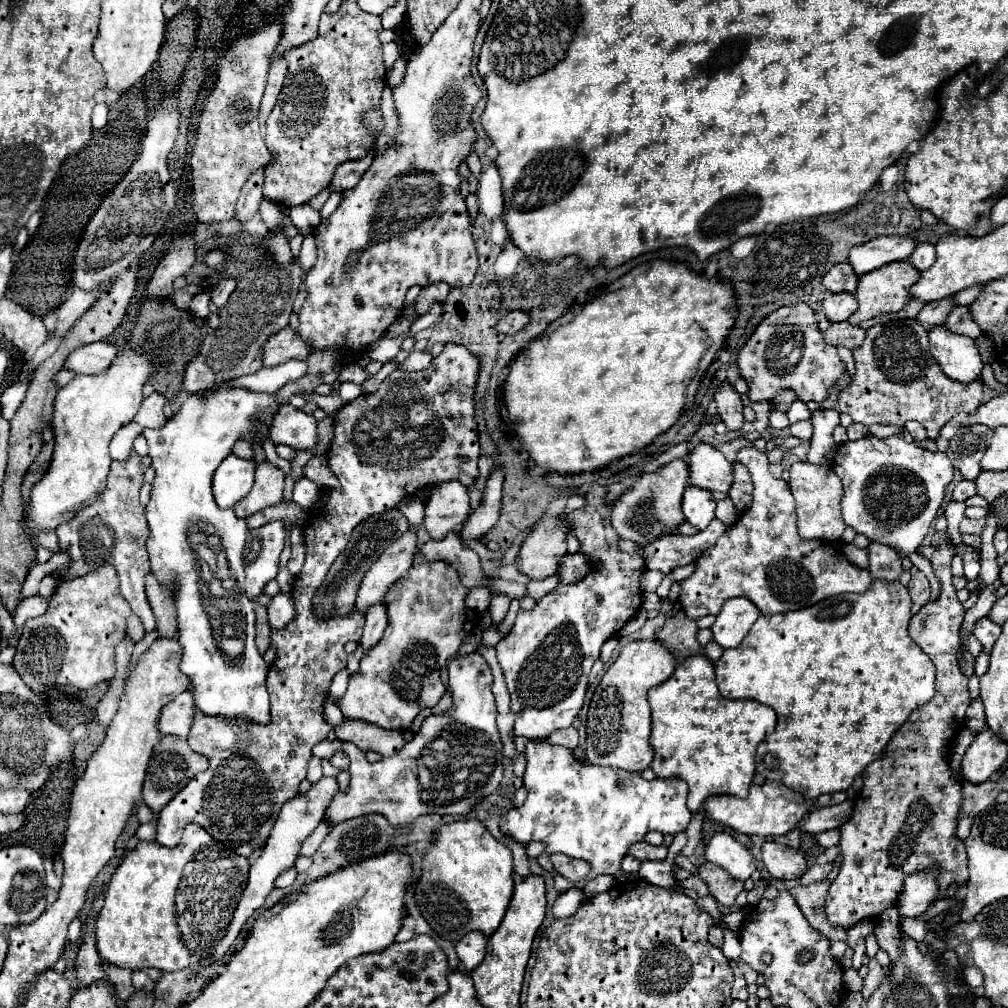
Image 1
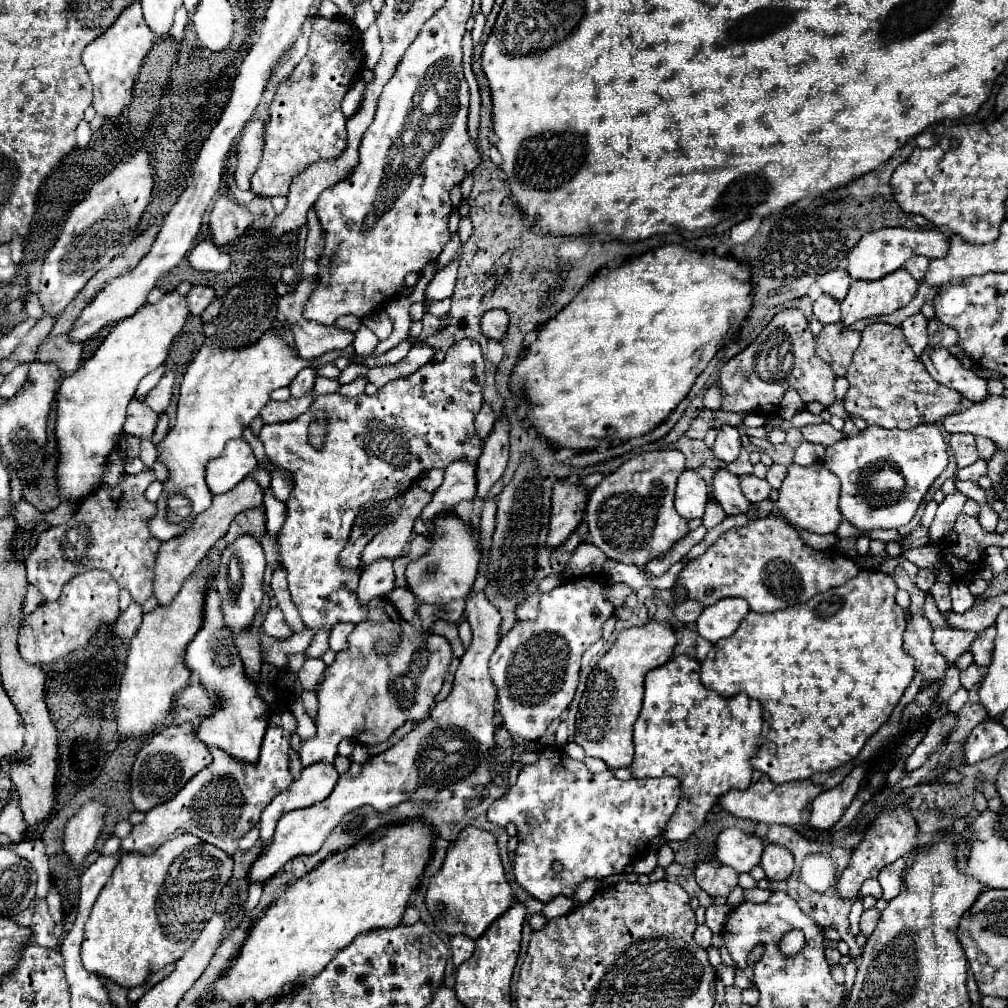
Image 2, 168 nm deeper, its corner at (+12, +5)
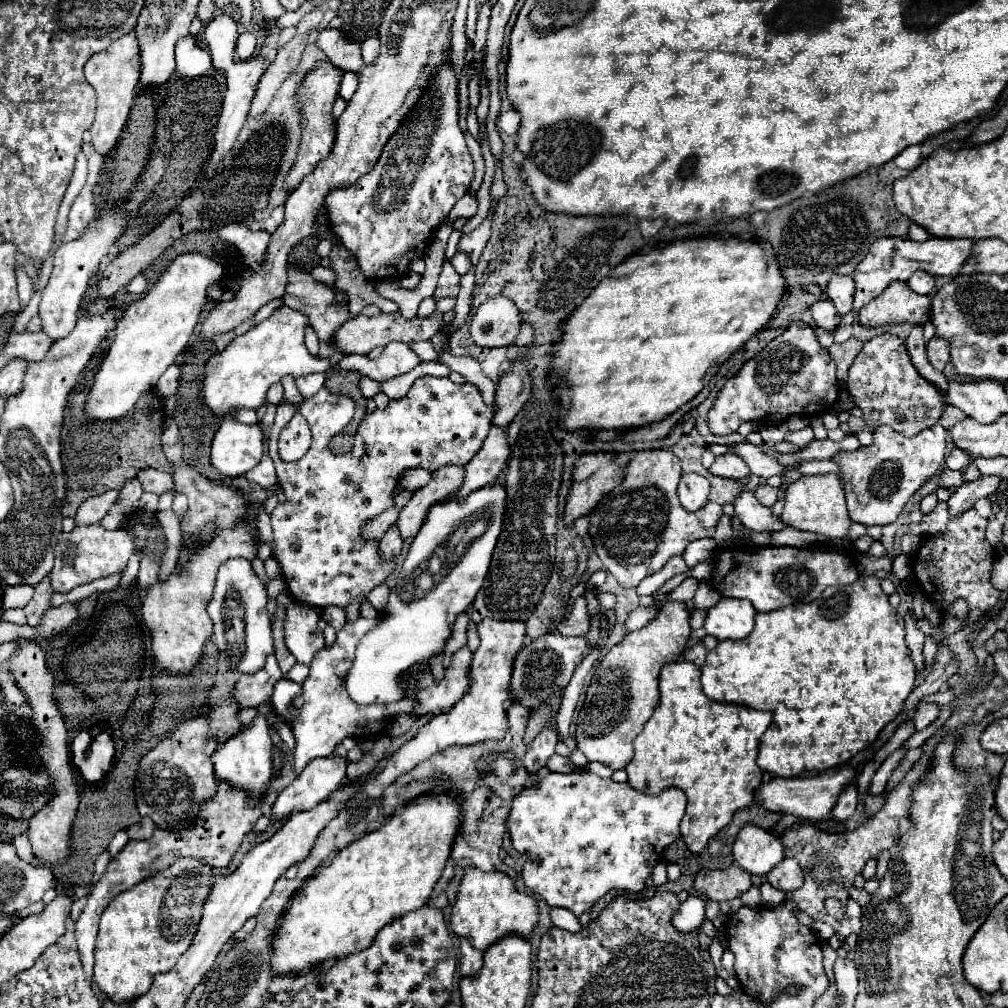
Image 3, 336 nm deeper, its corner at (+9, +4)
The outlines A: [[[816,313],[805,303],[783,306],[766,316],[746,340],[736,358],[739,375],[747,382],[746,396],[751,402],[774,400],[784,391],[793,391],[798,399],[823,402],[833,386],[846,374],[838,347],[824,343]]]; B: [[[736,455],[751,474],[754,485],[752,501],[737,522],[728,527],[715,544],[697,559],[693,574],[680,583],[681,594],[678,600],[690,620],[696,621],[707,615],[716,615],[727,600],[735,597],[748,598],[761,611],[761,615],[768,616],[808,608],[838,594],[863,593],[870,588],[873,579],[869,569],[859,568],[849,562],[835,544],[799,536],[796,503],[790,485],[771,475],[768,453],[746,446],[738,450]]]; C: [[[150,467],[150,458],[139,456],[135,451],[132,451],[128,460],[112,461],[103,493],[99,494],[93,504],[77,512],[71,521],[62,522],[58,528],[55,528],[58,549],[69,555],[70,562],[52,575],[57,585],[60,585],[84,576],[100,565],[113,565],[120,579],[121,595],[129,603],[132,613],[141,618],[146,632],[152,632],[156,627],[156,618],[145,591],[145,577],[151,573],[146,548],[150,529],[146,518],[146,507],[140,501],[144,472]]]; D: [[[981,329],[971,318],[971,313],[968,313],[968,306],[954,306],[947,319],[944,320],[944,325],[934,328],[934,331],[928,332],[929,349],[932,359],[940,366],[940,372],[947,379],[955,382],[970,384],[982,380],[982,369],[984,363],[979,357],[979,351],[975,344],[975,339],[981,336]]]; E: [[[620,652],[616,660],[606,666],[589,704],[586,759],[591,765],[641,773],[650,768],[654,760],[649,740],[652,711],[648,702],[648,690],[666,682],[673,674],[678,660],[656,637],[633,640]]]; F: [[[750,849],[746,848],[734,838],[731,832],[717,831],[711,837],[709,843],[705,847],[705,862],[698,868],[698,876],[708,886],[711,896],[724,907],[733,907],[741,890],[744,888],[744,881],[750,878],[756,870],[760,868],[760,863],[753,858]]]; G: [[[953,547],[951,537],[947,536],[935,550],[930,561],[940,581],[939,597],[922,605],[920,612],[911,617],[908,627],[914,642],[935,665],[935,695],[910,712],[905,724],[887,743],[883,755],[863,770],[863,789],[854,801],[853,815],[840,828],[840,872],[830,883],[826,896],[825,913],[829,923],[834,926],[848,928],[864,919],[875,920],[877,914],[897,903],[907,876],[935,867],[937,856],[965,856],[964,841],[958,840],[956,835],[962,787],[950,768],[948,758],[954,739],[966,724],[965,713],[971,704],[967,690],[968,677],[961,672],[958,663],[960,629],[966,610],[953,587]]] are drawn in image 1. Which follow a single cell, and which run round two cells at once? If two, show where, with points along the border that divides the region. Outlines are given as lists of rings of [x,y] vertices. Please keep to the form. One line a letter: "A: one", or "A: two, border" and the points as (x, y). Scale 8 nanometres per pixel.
A: one
B: one
C: one
D: two, border (944, 325), (953, 334), (966, 335), (973, 341)
E: one
F: two, border (707, 862), (711, 861), (718, 864), (731, 875), (743, 881)
G: one

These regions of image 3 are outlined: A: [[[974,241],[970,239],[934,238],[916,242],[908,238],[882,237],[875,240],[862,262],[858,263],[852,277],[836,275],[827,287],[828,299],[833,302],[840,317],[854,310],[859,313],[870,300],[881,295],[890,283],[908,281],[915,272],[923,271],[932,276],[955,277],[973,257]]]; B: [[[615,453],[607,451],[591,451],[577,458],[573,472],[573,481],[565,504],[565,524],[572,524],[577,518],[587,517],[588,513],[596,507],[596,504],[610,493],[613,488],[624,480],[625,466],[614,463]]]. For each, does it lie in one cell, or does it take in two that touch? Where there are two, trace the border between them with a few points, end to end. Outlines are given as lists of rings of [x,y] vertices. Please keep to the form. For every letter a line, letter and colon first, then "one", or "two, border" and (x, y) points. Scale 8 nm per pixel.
A: two, border (851, 277), (854, 283), (853, 307)
B: one

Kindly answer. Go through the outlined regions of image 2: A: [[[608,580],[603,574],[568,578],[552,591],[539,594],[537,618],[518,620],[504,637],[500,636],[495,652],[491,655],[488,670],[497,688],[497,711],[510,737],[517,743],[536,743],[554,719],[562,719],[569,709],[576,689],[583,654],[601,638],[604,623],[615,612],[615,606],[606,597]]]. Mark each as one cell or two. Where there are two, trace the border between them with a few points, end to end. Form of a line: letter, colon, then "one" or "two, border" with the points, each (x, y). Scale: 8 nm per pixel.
A: one

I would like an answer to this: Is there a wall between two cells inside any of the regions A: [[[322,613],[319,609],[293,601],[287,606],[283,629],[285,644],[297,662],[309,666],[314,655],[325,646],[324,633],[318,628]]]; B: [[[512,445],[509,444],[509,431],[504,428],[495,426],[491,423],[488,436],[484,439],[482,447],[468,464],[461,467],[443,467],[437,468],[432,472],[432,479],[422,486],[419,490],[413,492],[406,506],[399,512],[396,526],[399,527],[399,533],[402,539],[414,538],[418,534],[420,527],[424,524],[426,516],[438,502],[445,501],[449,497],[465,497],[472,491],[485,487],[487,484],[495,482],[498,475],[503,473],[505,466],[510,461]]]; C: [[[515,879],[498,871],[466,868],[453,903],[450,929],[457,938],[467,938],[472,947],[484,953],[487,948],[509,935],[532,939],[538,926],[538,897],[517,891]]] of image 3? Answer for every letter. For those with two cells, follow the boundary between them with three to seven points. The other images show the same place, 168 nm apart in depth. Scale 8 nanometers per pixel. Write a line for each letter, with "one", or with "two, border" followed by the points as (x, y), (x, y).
A: one
B: two, border (465, 465), (461, 487), (454, 495)
C: one

